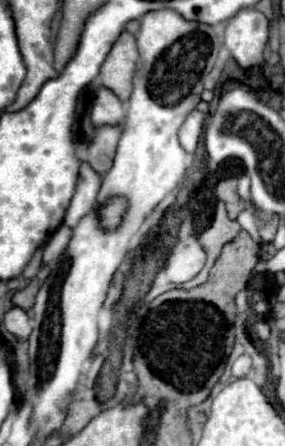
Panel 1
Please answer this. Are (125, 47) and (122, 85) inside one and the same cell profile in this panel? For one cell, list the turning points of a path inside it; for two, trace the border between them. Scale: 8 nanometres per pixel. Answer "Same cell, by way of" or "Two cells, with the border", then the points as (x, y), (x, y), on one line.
Same cell, by way of (119, 65)

